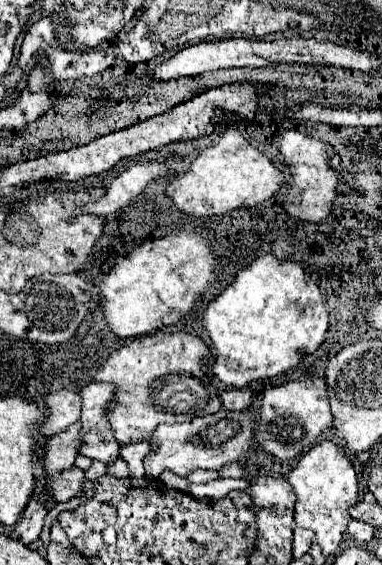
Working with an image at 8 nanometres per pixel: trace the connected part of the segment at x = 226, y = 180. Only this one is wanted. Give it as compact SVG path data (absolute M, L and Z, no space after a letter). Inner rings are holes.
M228 128L216 146L202 150L190 168L168 184L166 196L170 196L182 214L204 218L220 216L236 208L252 208L276 194L282 184L282 172L260 150L252 148L236 128Z

